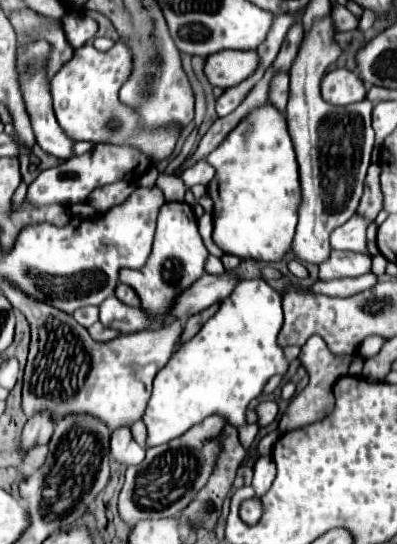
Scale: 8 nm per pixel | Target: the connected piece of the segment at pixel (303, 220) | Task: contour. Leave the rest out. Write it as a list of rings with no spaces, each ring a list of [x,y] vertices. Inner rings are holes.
[[[332,18],[316,22],[310,34],[302,40],[300,56],[290,72],[290,100],[286,108],[286,122],[300,166],[300,222],[292,240],[292,254],[310,264],[322,264],[330,258],[328,236],[334,228],[342,226],[356,214],[370,154],[374,148],[372,130],[372,102],[362,100],[352,106],[334,108],[320,96],[320,80],[326,68],[340,56],[334,42]]]

